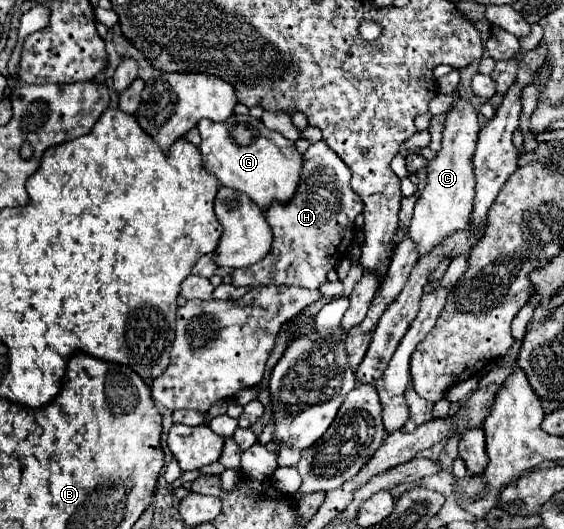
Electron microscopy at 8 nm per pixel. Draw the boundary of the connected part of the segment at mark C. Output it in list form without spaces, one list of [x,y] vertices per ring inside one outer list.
[[[457,95],[451,103],[451,109],[445,119],[441,149],[429,159],[427,171],[427,185],[421,191],[415,213],[409,225],[409,237],[417,241],[419,255],[429,253],[435,245],[439,245],[445,237],[463,229],[469,221],[475,197],[475,173],[473,173],[473,153],[479,139],[479,113],[475,111],[473,103],[461,95]]]

